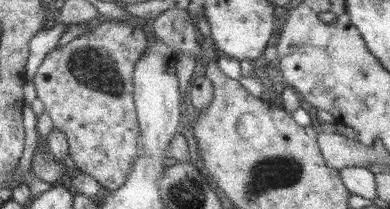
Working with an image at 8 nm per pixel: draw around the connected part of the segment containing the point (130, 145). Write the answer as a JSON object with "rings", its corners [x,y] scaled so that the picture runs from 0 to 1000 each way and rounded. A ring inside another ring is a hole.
{"rings":[[[269,91],[267,110],[231,148],[221,144],[185,201],[149,215],[118,263],[87,364],[95,469],[113,498],[113,531],[136,603],[172,651],[177,751],[197,813],[236,842],[274,914],[318,885],[351,751],[356,584],[341,488],[341,354],[349,297],[379,220],[374,163],[359,100]]]}

